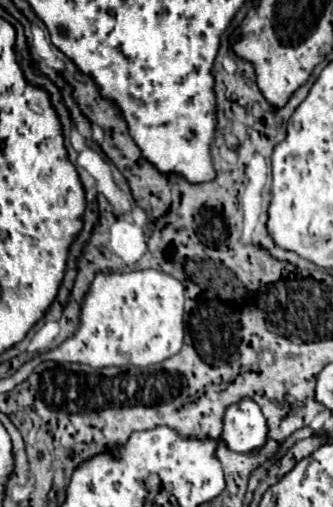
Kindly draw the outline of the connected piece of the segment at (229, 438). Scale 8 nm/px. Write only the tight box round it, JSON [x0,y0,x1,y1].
[221,399,266,455]

